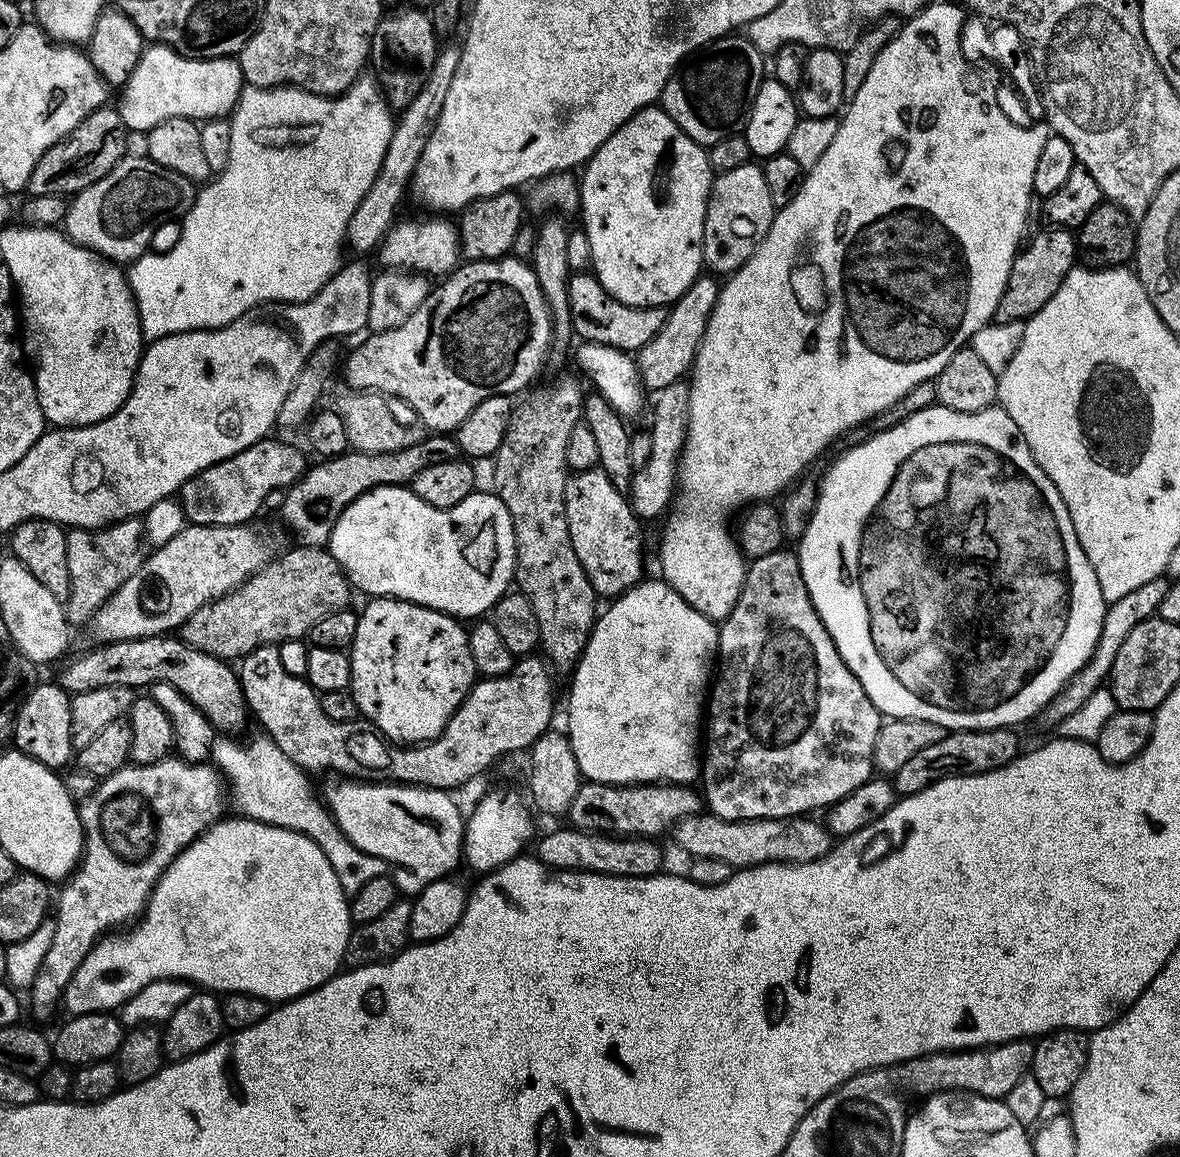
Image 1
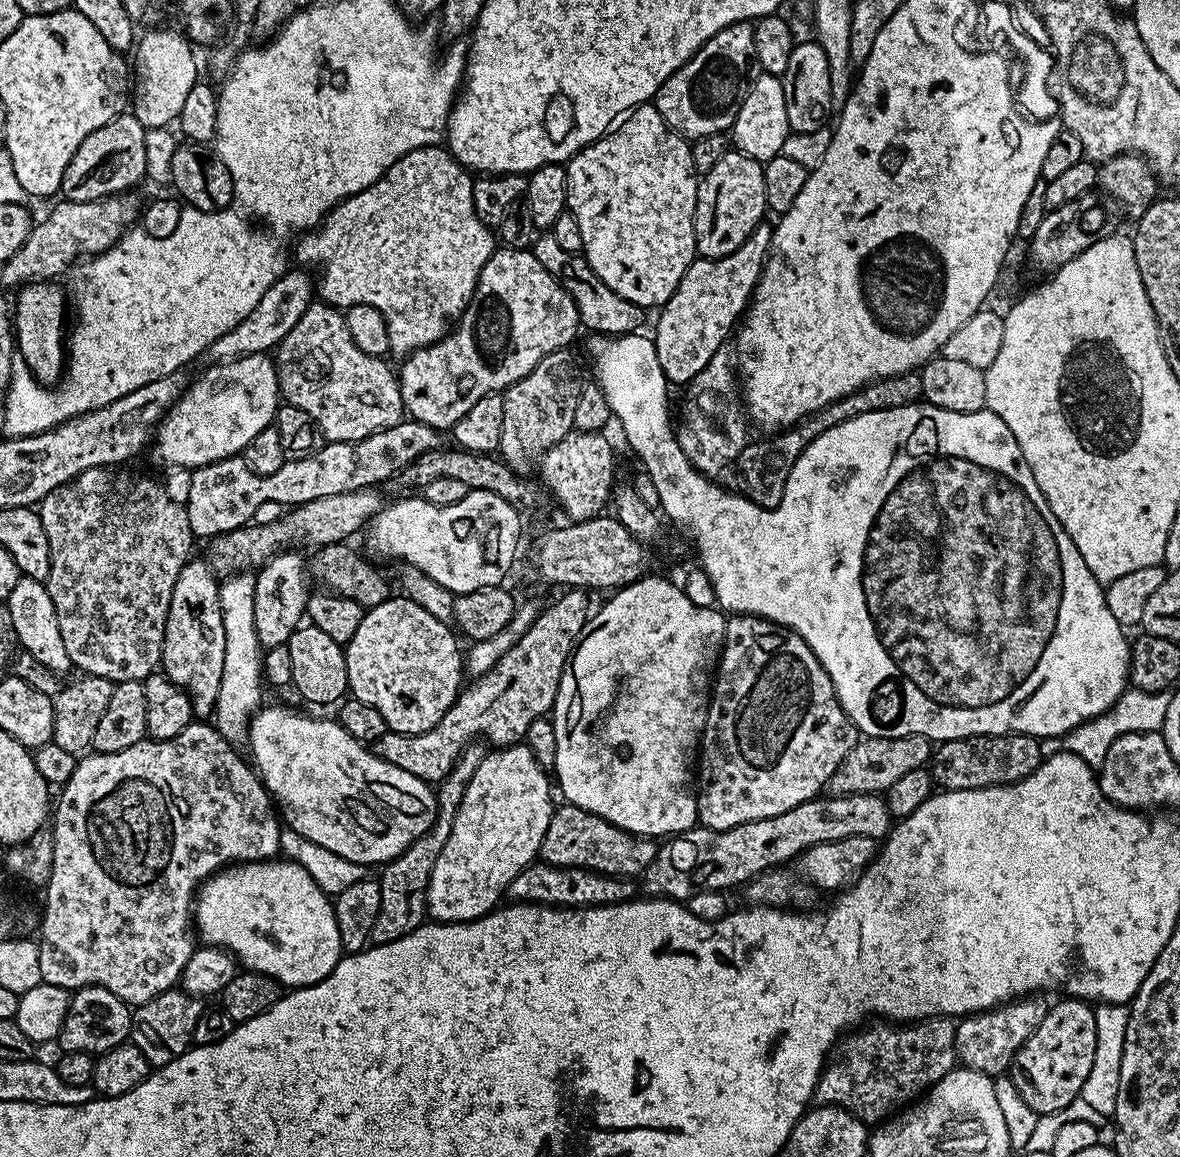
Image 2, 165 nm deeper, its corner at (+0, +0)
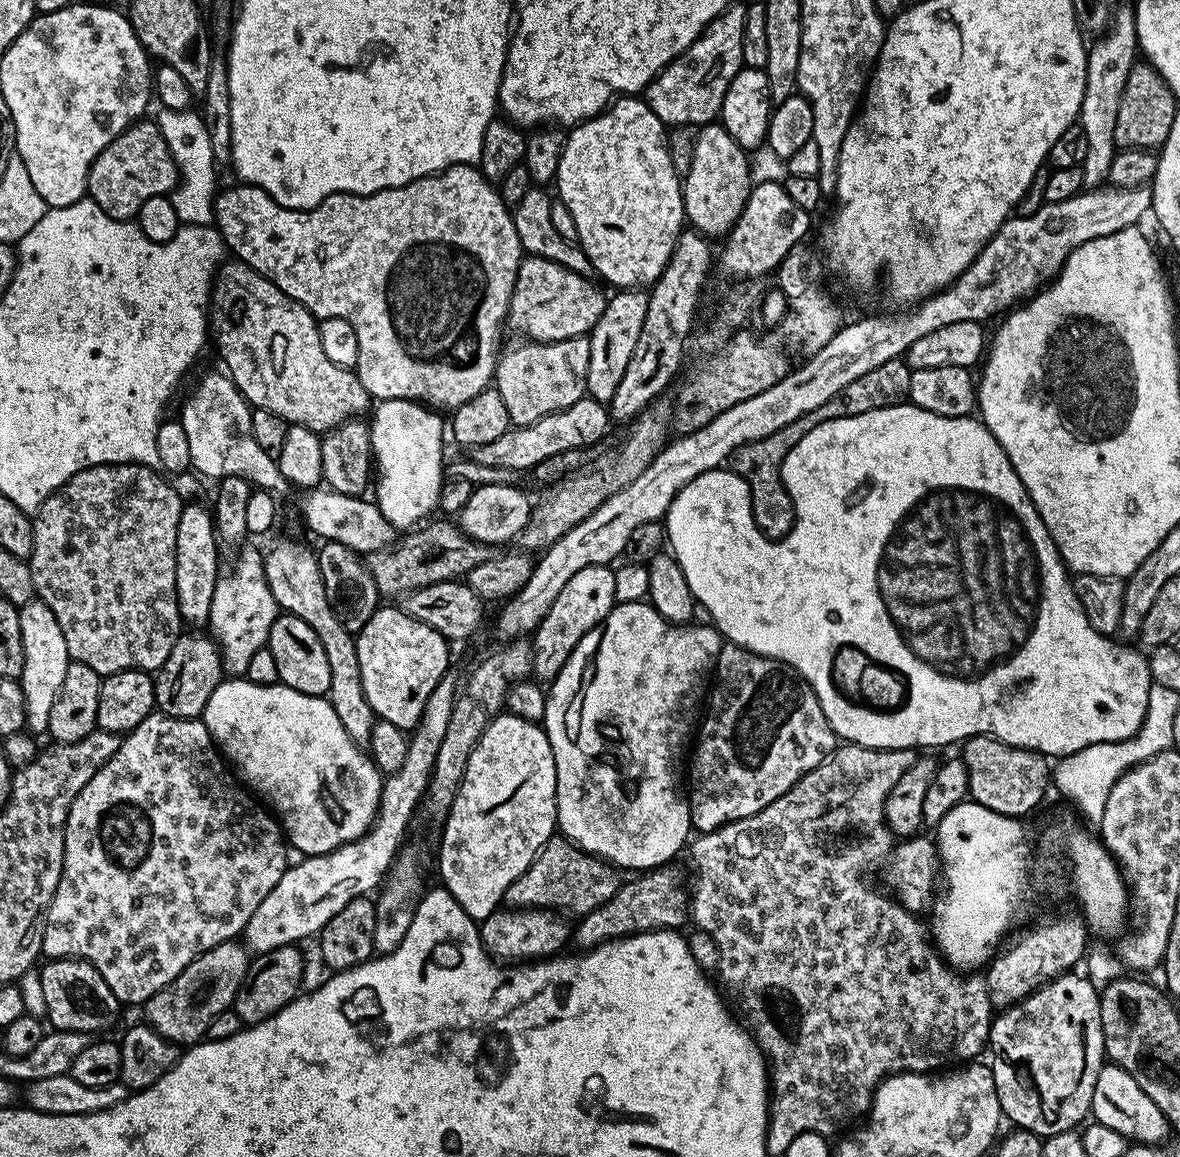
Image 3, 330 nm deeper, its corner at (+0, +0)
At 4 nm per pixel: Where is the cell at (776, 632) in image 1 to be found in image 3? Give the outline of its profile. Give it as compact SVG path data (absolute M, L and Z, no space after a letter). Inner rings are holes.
M725 643L716 659L714 683L706 700L698 739L690 756L692 777L689 780L687 777L686 795L693 829L697 833L713 832L723 824L758 814L758 810L782 798L790 786L814 770L814 766L823 762L836 747L836 732L830 722L826 722L826 714L822 714L818 698L805 680L779 660L771 660L768 656L759 656L736 644Z

